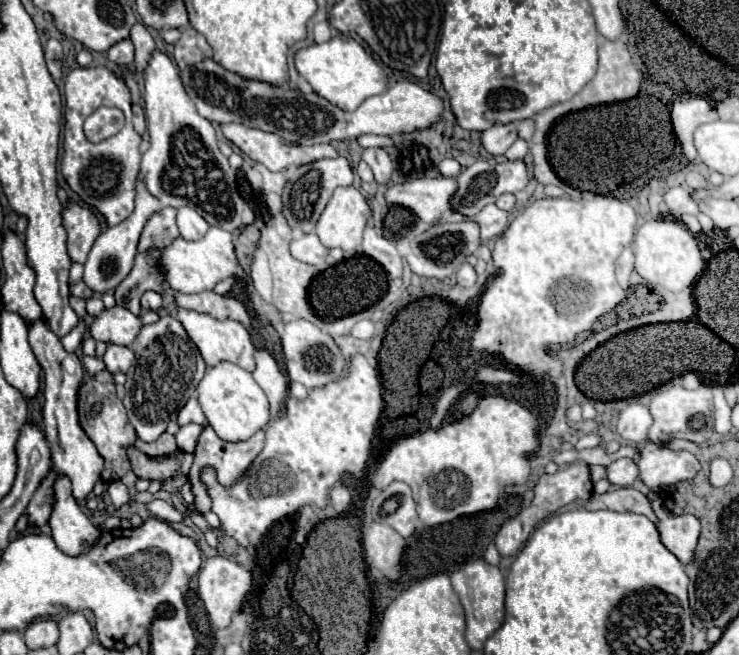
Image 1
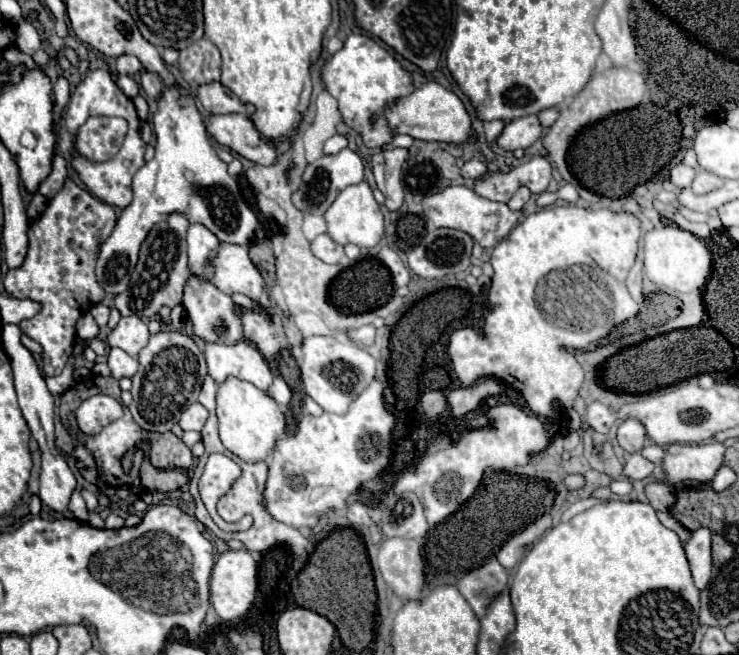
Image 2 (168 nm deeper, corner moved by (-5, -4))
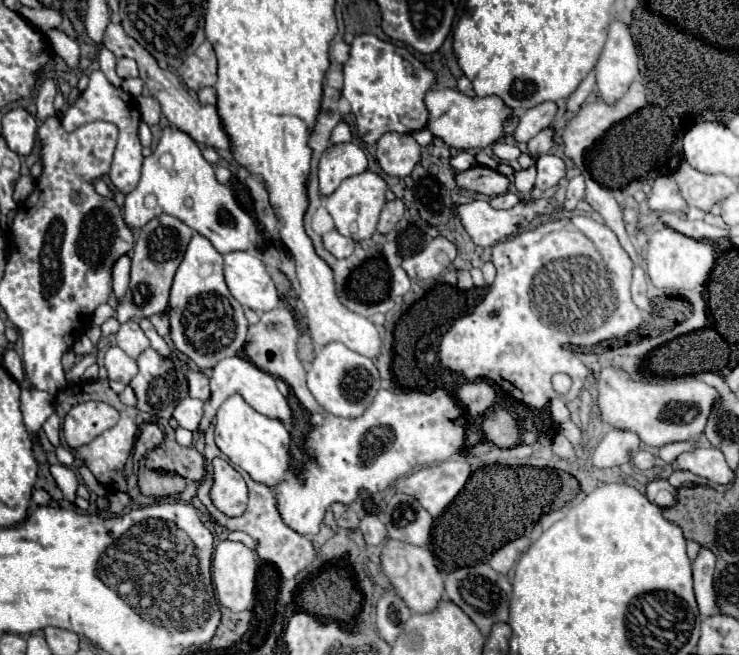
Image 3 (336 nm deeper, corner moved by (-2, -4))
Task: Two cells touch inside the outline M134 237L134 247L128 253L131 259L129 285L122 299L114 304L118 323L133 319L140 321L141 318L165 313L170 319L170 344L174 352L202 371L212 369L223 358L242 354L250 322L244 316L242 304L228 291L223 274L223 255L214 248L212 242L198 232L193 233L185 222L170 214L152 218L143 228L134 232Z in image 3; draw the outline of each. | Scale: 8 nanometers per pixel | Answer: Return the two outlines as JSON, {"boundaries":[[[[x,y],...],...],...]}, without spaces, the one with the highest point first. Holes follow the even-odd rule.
{"boundaries":[[[[160,214],[152,218],[143,228],[134,232],[134,247],[128,253],[131,259],[129,285],[122,299],[116,300],[114,304],[115,318],[118,323],[133,319],[140,321],[141,318],[150,318],[154,314],[165,313],[174,275],[178,271],[192,235],[192,229],[185,222],[170,214]]],[[[198,232],[193,233],[174,275],[165,310],[170,319],[170,344],[174,352],[202,371],[212,369],[223,358],[242,354],[250,325],[244,313],[242,304],[228,291],[223,274],[223,255],[208,238]]]]}

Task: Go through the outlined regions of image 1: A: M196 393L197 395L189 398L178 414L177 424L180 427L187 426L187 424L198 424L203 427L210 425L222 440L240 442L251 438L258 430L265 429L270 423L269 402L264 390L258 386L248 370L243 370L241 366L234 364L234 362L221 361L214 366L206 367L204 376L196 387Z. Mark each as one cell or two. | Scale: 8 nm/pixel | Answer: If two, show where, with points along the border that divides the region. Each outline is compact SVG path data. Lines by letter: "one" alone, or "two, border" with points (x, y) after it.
A: two, border (196, 396), (202, 410), (207, 424)

